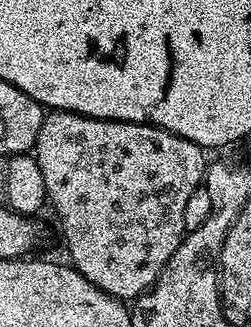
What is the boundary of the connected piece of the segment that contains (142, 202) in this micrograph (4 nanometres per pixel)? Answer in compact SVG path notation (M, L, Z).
M60 109L46 113L44 123L40 127L40 135L36 135L32 156L38 161L40 172L43 175L43 186L46 188L49 208L54 208L54 213L58 216L59 223L62 224L62 237L66 240L67 251L70 252L69 264L77 269L80 275L84 275L84 279L88 279L88 283L100 287L100 291L117 297L123 303L133 302L140 294L148 292L156 283L156 279L168 263L168 259L172 259L176 247L180 247L182 238L187 234L184 225L184 207L192 193L203 184L208 168L208 157L204 150L196 143L192 143L172 131L164 131L155 125L96 119Z

